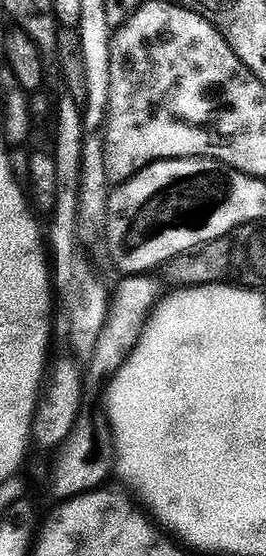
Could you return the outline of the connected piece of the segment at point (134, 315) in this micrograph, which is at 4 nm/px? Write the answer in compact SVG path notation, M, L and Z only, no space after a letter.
M154 273L127 274L122 277L126 279L119 281L118 288L113 288L106 324L99 335L92 361L84 371L90 376L90 399L94 399L94 391L98 391L98 387L106 390L110 380L114 378L114 374L123 367L128 361L128 357L136 349L146 322L154 314L154 308L158 306L164 295L162 283L157 279L158 277Z

